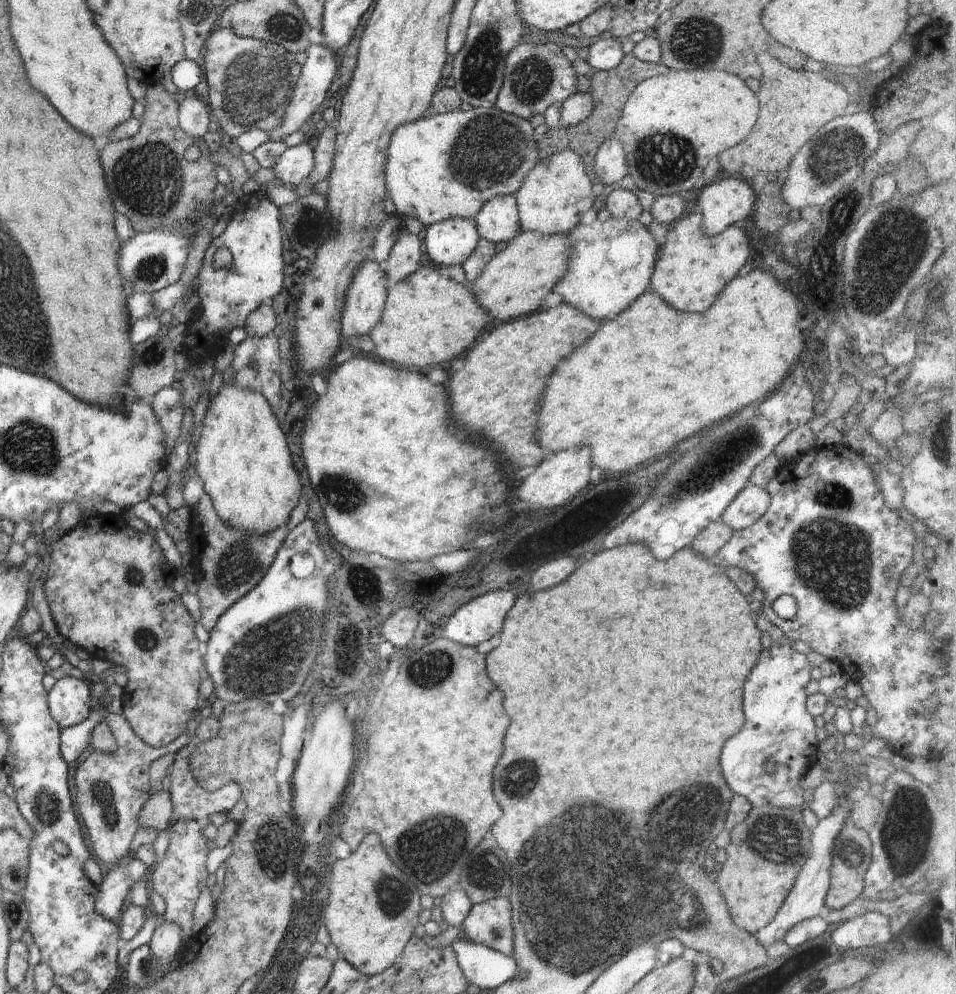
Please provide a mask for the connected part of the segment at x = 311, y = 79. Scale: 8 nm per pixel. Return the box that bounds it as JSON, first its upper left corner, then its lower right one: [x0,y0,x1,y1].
[268,44,339,141]

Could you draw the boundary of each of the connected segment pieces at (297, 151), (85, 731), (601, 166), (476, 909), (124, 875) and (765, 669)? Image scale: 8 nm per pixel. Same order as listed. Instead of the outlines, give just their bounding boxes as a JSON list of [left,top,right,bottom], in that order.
[[272,143,314,185],[60,708,106,764],[594,135,628,190],[461,898,512,957],[96,858,150,921],[720,636,821,809]]

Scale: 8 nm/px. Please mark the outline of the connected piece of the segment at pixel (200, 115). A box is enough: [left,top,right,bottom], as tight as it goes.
[179,93,212,138]

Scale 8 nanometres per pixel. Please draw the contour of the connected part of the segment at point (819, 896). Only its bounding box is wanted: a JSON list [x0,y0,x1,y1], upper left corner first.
[754,782,855,950]

